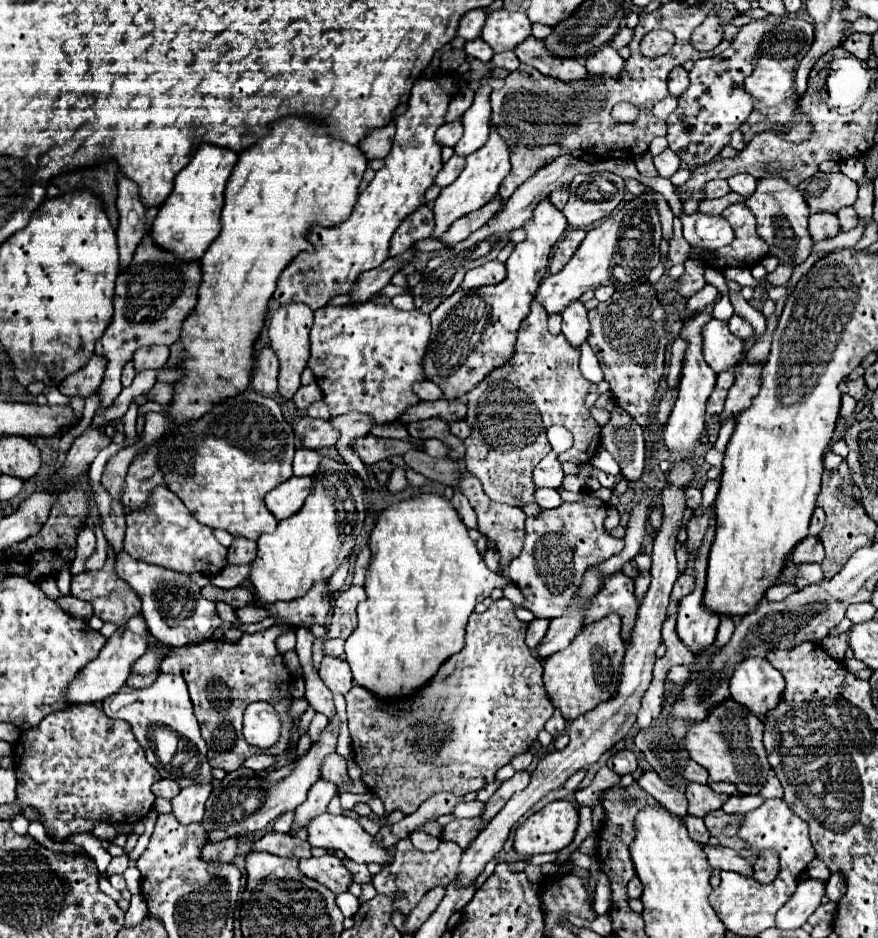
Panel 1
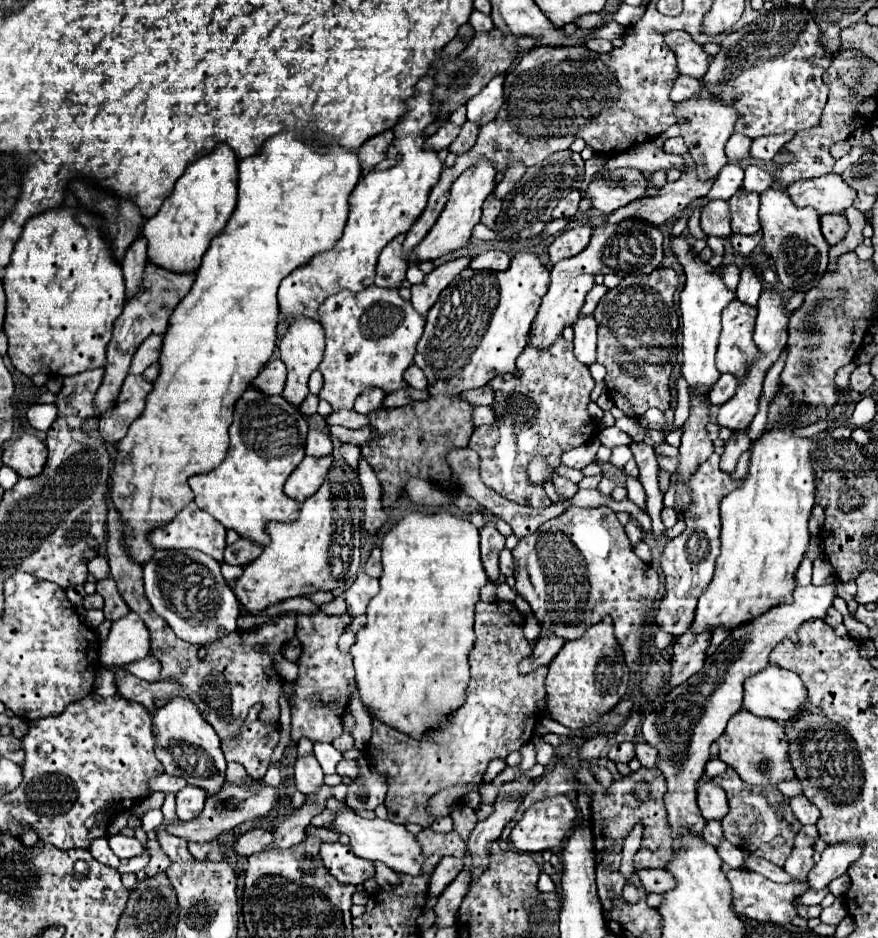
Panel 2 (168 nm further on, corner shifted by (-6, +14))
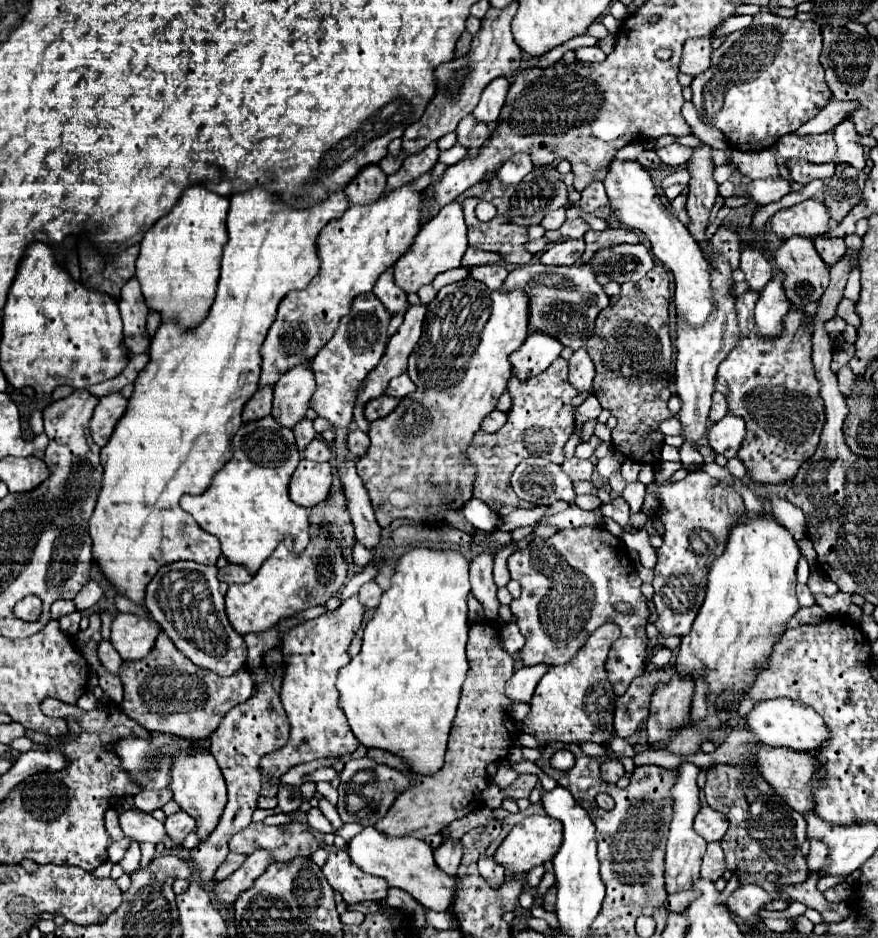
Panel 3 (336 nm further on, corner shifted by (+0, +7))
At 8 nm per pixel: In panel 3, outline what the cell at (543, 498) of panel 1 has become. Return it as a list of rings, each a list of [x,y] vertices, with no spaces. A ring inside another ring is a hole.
[[[545,457],[525,459],[511,477],[511,487],[519,499],[533,505],[551,505],[555,501],[573,503],[575,491],[571,479],[559,465]]]

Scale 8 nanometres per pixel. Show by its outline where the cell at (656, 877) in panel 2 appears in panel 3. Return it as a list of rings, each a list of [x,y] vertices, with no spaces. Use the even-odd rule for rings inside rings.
[[[693,889],[673,893],[667,897],[667,909],[673,913],[681,913],[681,911],[685,911],[685,907],[689,907],[689,903],[693,903],[693,899],[697,899],[697,891],[693,891]]]

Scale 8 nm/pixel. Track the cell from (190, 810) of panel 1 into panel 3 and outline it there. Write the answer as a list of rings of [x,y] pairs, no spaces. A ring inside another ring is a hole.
[[[179,811],[175,815],[169,815],[167,821],[165,821],[165,831],[167,831],[167,837],[171,839],[171,843],[175,847],[181,847],[185,835],[189,835],[189,831],[195,829],[195,819],[185,815],[185,811]]]

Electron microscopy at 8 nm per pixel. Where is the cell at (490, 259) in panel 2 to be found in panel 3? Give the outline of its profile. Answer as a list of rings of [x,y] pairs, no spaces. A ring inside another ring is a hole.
[[[479,265],[479,267],[471,269],[471,277],[475,281],[481,281],[483,285],[487,285],[491,291],[497,291],[503,285],[507,273],[509,271],[503,265]]]

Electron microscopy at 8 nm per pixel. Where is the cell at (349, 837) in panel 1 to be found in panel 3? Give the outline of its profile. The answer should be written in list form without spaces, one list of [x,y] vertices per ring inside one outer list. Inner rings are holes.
[[[365,827],[347,847],[353,863],[365,873],[383,877],[391,887],[401,887],[431,911],[447,911],[455,899],[455,879],[441,871],[433,859],[433,849],[415,837],[387,837],[375,827]]]

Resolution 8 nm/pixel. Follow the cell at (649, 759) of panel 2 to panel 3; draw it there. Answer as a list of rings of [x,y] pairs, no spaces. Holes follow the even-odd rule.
[[[613,737],[613,739],[609,741],[609,747],[611,747],[615,753],[623,755],[623,757],[633,757],[633,755],[635,755],[633,745],[631,745],[627,739],[623,739],[623,737]]]

